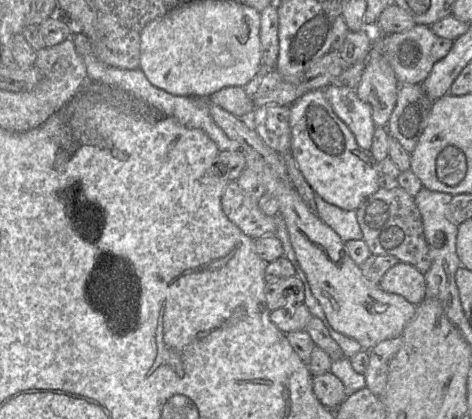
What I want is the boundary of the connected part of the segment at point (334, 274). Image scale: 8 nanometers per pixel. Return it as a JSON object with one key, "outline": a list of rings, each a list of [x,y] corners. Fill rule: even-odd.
{"outline":[[[242,145],[240,150],[245,155],[246,167],[261,176],[266,192],[277,199],[279,213],[287,225],[297,261],[306,275],[313,296],[322,307],[332,328],[355,339],[365,351],[369,351],[384,340],[400,336],[405,325],[414,316],[417,305],[369,282],[363,276],[360,267],[349,256],[339,235],[308,209],[289,177],[279,177],[249,145]]]}

